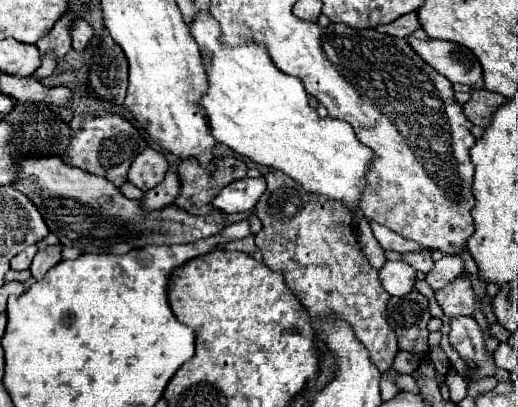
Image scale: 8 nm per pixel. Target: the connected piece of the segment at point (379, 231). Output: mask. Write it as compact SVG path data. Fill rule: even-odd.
M371 220L369 224L371 224L371 228L373 228L375 240L377 240L385 250L395 250L395 252L415 252L415 250L421 250L419 244L401 238L399 234L395 234L395 232L389 230L389 228L385 228L385 226L381 226L381 224L373 222L373 220ZM401 242L405 242L405 244L401 244Z

